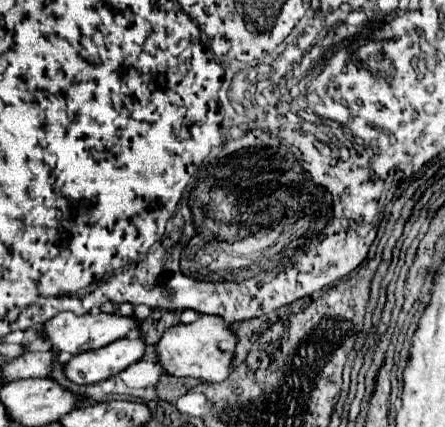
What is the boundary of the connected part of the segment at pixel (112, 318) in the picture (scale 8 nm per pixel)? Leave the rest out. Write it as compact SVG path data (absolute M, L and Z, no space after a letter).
M61 312L55 318L51 318L49 322L45 322L43 332L45 332L45 338L53 344L55 350L81 354L81 352L87 352L87 350L103 348L103 346L107 346L107 344L111 344L119 338L125 338L125 334L131 332L133 328L139 328L139 324L141 322L133 316L119 316L119 314L107 314L107 312L77 316L73 312Z

